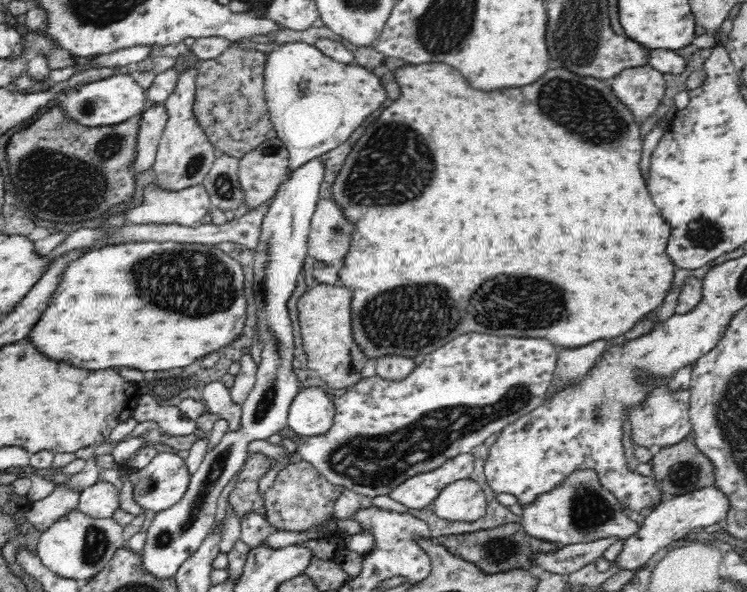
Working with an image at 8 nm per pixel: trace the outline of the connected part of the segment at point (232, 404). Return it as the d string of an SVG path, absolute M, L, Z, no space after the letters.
M213 381L200 391L202 401L209 406L209 413L218 414L228 421L228 429L236 430L240 426L242 405L232 397L230 388L221 381Z

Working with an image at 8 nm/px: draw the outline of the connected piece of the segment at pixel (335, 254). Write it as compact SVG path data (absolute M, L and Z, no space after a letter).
M330 193L321 196L310 235L310 256L324 266L343 266L359 232L357 222L346 213L346 207Z

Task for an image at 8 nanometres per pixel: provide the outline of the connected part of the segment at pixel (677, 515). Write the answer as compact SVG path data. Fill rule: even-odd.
M715 485L690 492L684 496L668 497L667 500L653 508L652 512L641 522L637 531L625 538L620 554L612 561L610 570L623 572L638 572L638 570L650 562L658 550L667 551L671 548L671 542L680 540L694 528L706 528L720 520L727 518L729 503L727 498Z

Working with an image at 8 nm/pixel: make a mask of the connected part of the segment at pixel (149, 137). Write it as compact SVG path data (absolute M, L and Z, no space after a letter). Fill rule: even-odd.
M164 102L158 103L142 113L138 134L137 173L153 167L157 146L168 124L170 111Z

